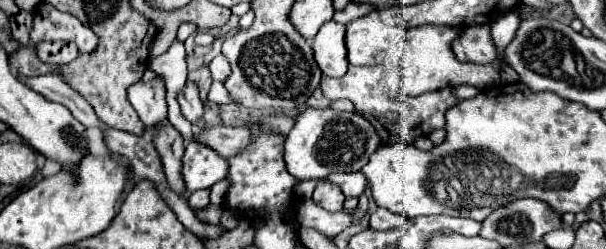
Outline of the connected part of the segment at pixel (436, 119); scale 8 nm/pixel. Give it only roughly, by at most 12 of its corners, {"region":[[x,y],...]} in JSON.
{"region":[[382,67],[322,79],[328,99],[350,99],[382,144],[412,143],[444,127],[450,89],[390,101]]}

